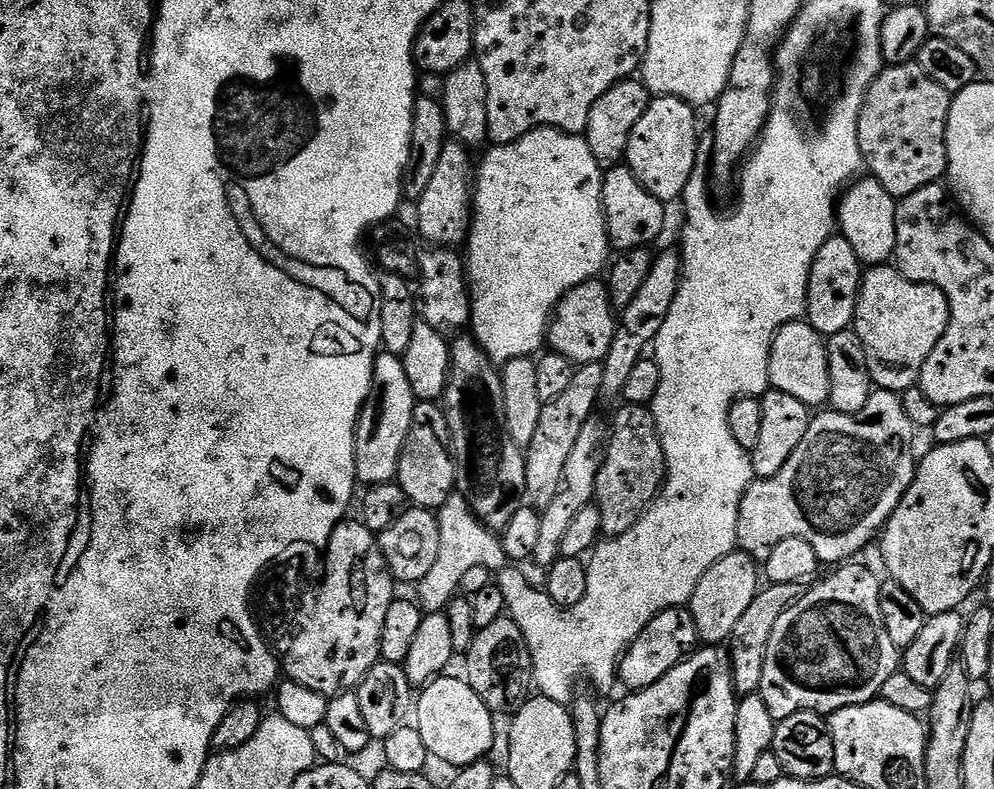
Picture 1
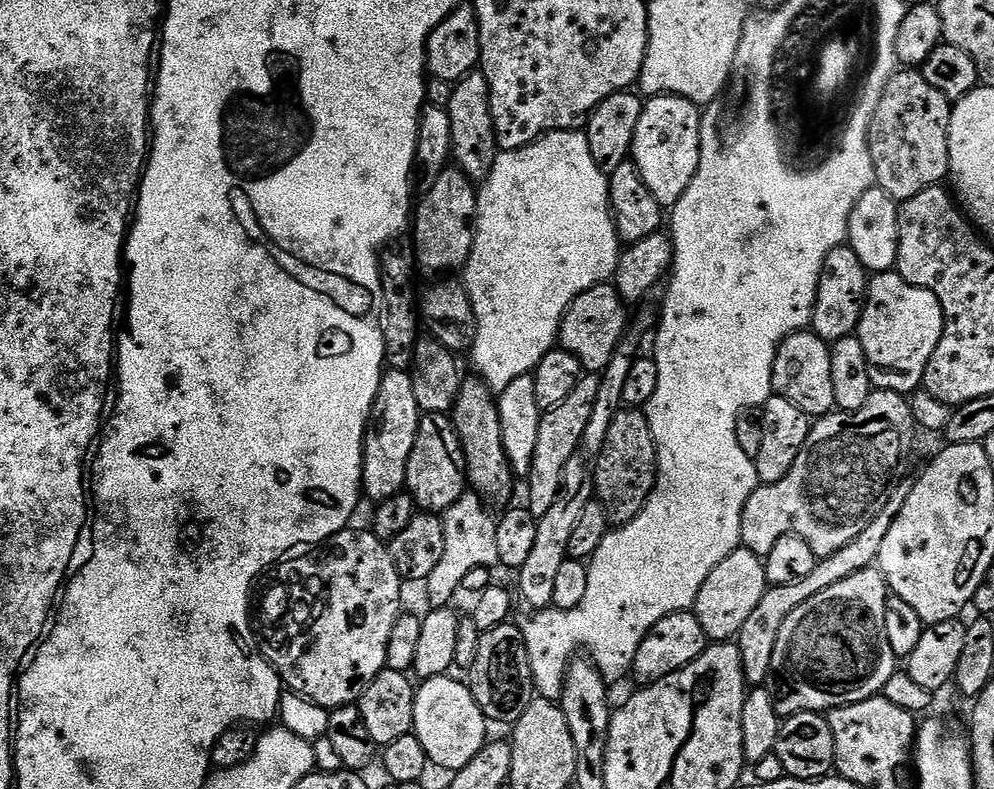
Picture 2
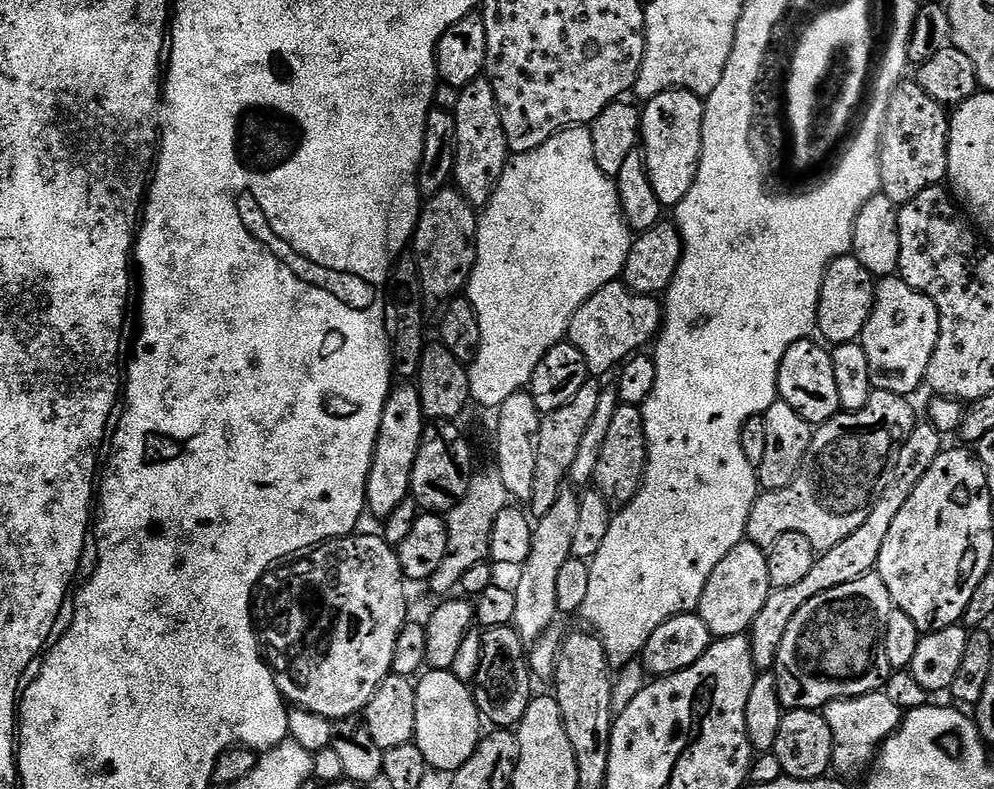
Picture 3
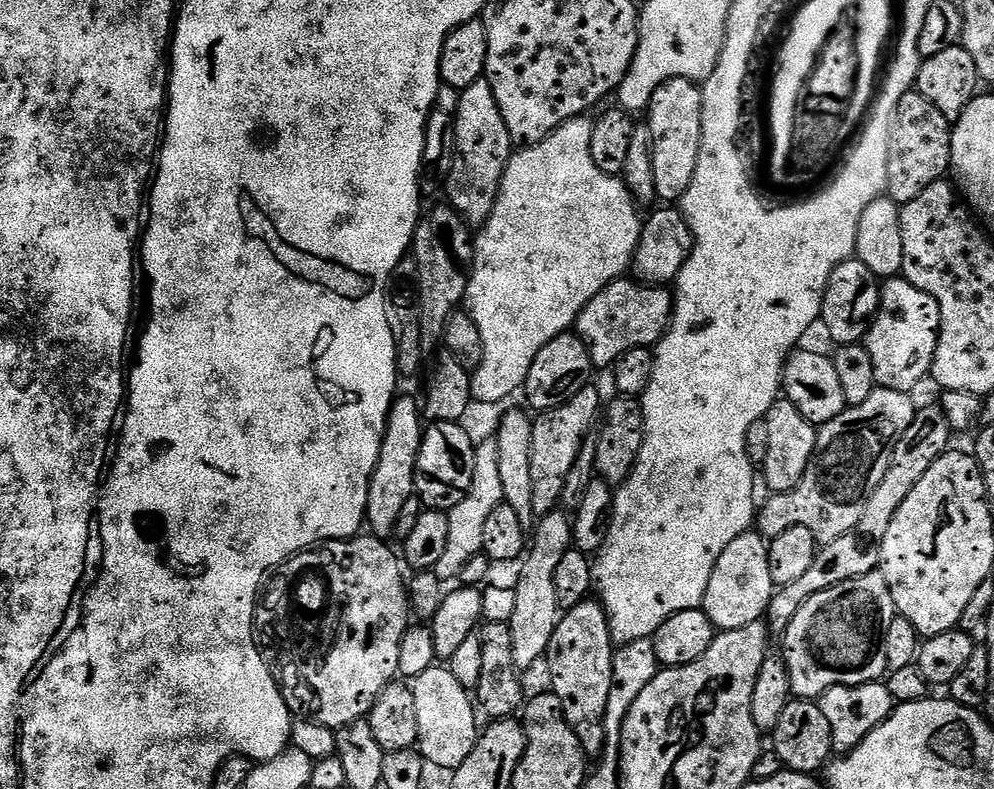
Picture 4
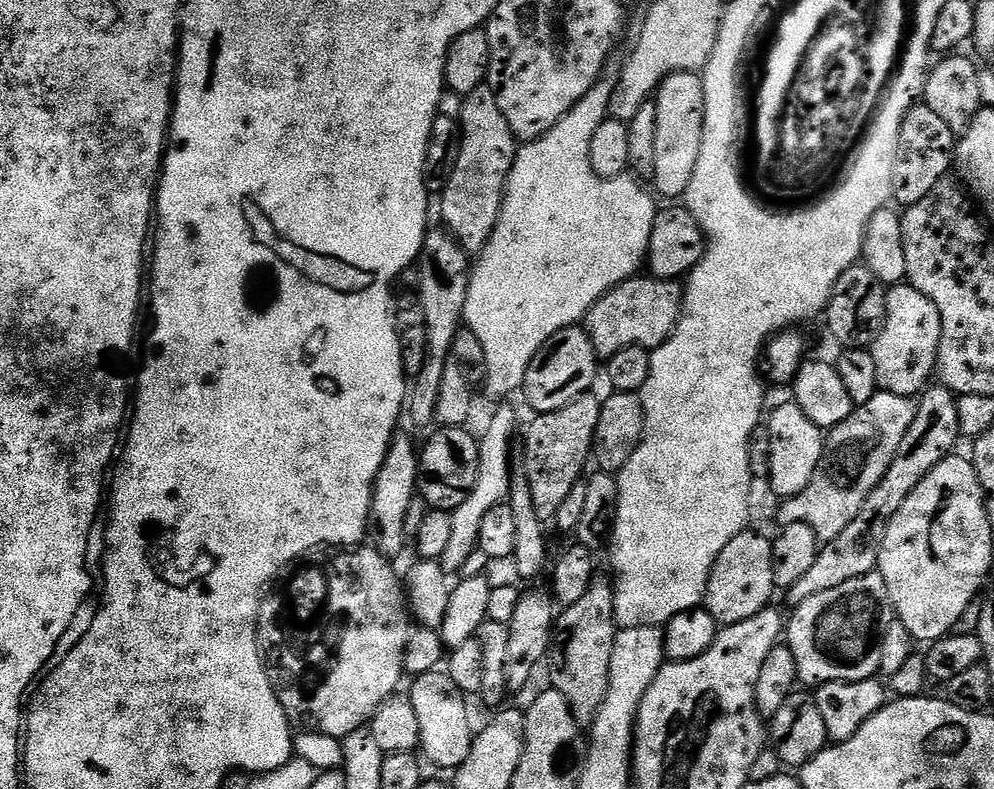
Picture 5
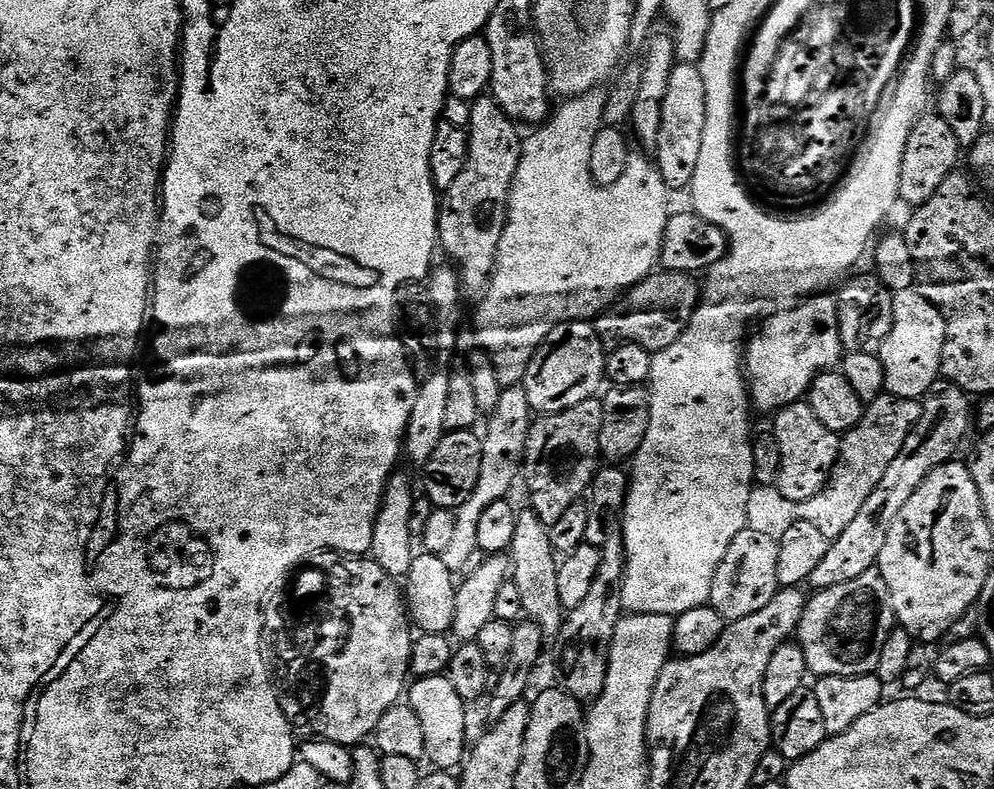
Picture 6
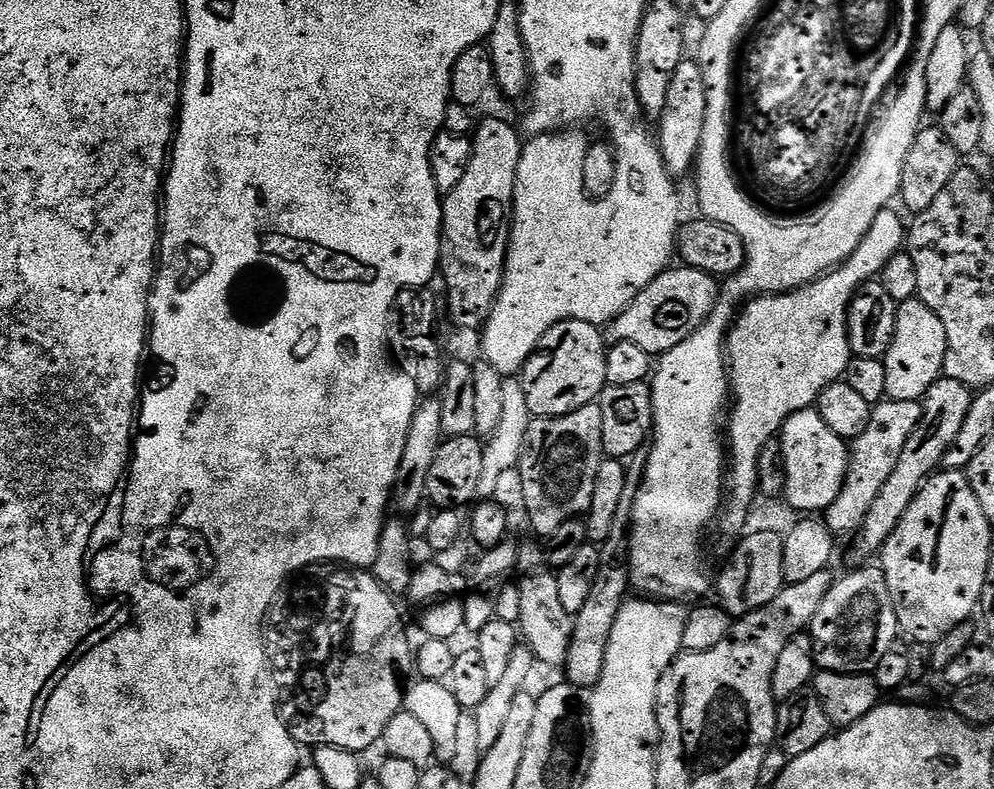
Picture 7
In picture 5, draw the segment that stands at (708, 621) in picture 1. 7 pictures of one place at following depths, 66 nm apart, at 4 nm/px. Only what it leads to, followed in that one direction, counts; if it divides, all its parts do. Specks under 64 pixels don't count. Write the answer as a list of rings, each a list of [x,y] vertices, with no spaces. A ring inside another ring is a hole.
[[[745,530],[736,535],[726,550],[718,554],[710,570],[702,607],[715,618],[717,625],[746,622],[746,618],[754,618],[754,614],[773,603],[772,592],[775,593],[777,587],[774,582],[772,540],[752,531]]]

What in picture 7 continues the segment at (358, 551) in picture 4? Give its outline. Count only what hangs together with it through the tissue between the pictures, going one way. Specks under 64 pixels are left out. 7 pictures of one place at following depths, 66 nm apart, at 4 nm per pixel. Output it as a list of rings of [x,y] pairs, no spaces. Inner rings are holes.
[[[361,570],[357,576],[342,577],[348,584],[348,596],[352,604],[356,604],[356,656],[352,656],[352,664],[348,664],[344,676],[332,683],[332,696],[328,696],[328,704],[320,708],[320,722],[317,731],[312,736],[312,744],[319,746],[329,744],[342,750],[350,750],[364,754],[367,748],[372,748],[384,739],[386,725],[390,718],[402,710],[402,686],[396,677],[396,664],[411,665],[414,660],[413,645],[408,645],[408,636],[404,633],[404,620],[400,617],[400,608],[396,605],[397,597],[389,592],[371,571]]]

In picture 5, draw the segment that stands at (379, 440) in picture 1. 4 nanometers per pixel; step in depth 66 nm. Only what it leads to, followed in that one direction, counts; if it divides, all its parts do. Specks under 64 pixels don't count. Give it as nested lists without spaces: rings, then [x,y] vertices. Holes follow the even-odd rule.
[[[397,434],[392,438],[392,444],[388,448],[386,458],[382,462],[382,470],[378,470],[376,487],[372,490],[372,513],[368,519],[370,525],[370,540],[381,554],[389,558],[397,558],[404,552],[404,547],[409,547],[410,538],[406,534],[406,510],[410,510],[410,502],[418,494],[418,485],[422,469],[420,467],[420,452],[418,444],[415,444],[408,436]]]

